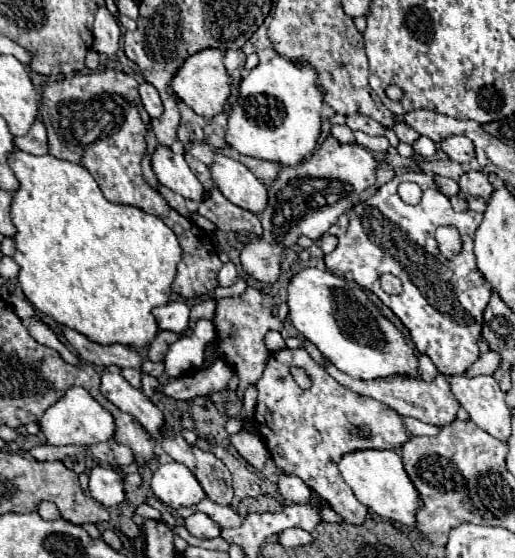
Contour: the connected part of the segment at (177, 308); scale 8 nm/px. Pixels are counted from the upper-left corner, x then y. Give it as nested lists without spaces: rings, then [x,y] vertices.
[[[183,301],[167,303],[163,307],[155,307],[153,315],[157,319],[159,329],[183,333],[187,329],[187,323],[189,323],[189,305]]]

